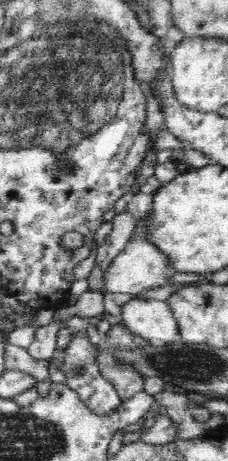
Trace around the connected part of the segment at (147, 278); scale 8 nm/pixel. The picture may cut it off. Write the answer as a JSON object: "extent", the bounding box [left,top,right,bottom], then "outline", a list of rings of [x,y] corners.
{"extent":[101,209,174,296],"outline":[[[152,209],[146,215],[137,219],[133,236],[128,240],[126,247],[112,260],[112,265],[105,272],[104,287],[101,291],[110,293],[130,293],[135,296],[149,289],[160,289],[167,285],[174,285],[174,274],[171,259],[168,259],[158,246],[148,237],[147,232],[152,230],[155,221],[152,220]]]}

